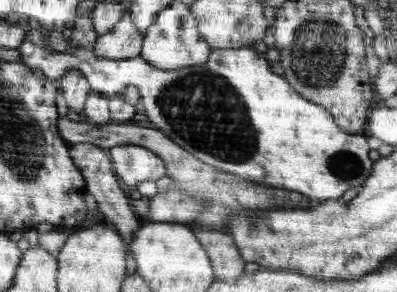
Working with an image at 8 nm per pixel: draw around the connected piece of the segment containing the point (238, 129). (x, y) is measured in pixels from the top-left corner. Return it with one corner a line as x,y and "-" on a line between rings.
24,39
17,48
21,63
32,70
40,69
43,76
52,82
58,82
70,69
78,69
93,92
110,96
120,94
126,86
136,86
141,94
140,101
144,104
143,114
148,116
155,129
161,130
172,142
198,160
243,180
256,180
278,189
294,190
310,197
313,206
323,203
324,198
338,198
354,186
360,188
368,180
370,160
366,137
350,136
340,129
330,111
324,112
319,103
304,98
291,83
274,74
264,53
258,54
253,47
216,48
207,62
180,69
162,69
140,57
98,59
94,48
82,46
72,46
71,52
63,53
52,47
42,48

